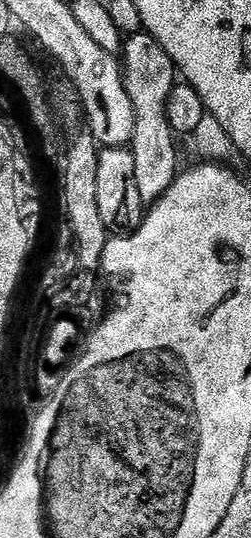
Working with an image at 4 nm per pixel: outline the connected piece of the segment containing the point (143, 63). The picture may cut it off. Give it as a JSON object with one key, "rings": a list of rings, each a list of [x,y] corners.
{"rings":[[[146,31],[133,33],[122,45],[122,68],[126,95],[134,103],[134,135],[131,151],[134,155],[134,179],[138,182],[138,195],[145,203],[155,203],[174,184],[178,176],[176,169],[177,138],[166,119],[166,99],[172,86],[177,84],[178,70],[170,55]]]}

